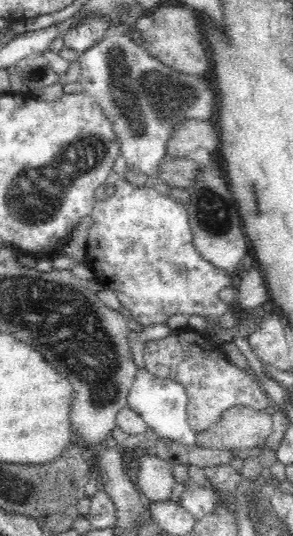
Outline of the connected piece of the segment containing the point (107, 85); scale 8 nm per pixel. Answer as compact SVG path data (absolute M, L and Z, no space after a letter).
M110 24L102 40L96 42L90 50L86 50L79 61L81 71L77 82L80 83L83 92L95 98L104 116L111 122L119 139L126 166L147 174L150 181L157 176L159 162L167 154L166 144L178 123L184 119L212 122L215 94L202 76L184 74L164 65L157 58L150 56L144 47L136 44L126 32L121 32L118 26Z

